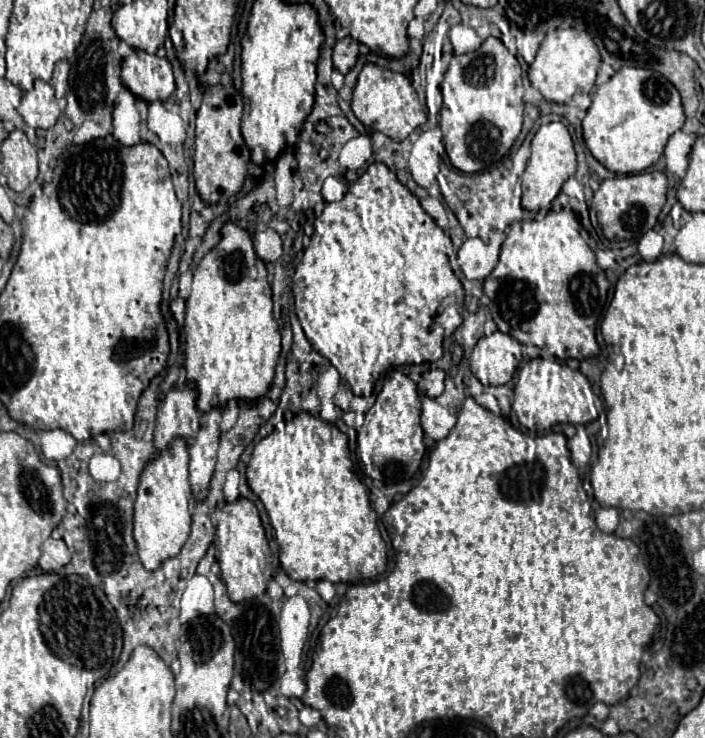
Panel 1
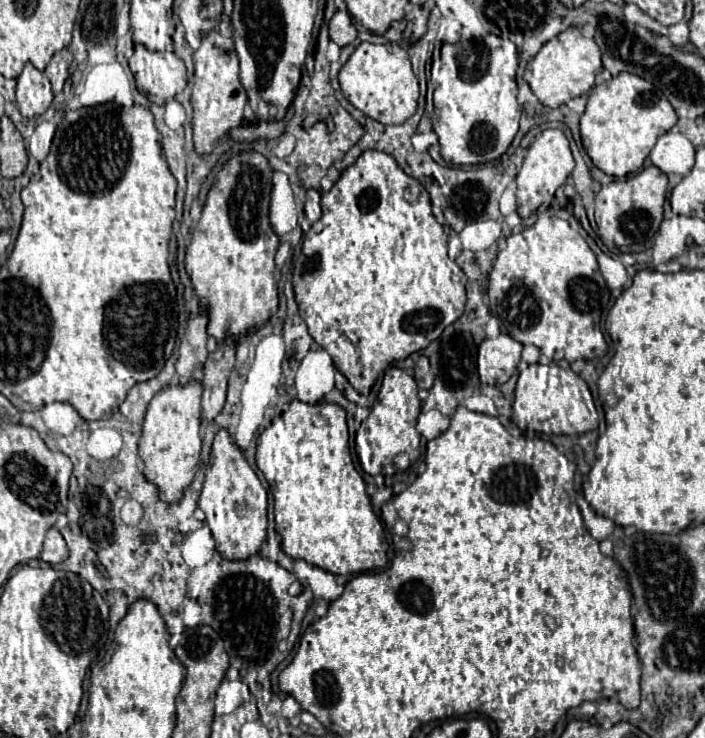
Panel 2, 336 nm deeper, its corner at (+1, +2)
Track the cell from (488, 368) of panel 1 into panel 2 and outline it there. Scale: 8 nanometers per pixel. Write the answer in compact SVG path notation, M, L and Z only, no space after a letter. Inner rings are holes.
M499 334L497 338L485 338L479 346L477 370L485 384L497 386L505 384L517 370L521 360L523 344L513 340L509 334Z

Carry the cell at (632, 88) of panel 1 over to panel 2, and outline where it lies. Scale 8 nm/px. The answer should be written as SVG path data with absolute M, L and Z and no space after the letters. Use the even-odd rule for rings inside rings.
M621 72L617 78L611 78L589 92L587 108L581 116L581 142L599 170L623 178L643 168L657 138L675 124L677 114L661 90L641 76Z

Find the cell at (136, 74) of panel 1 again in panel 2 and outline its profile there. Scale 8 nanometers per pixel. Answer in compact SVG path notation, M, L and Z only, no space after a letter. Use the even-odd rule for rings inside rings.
M135 44L129 68L135 76L137 90L153 104L165 104L187 86L185 64L173 52L149 52L145 46Z

